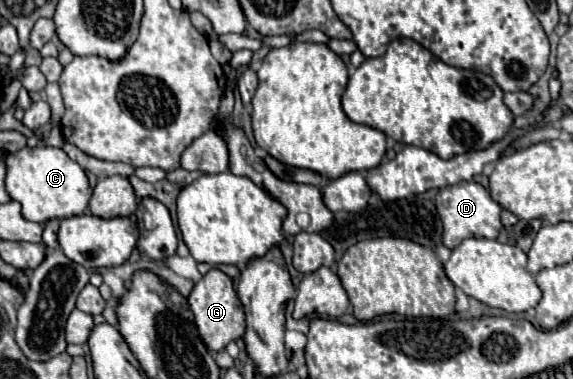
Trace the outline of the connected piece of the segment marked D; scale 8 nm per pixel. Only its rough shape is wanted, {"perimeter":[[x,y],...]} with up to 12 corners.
{"perimeter":[[477,182],[435,198],[443,244],[497,238],[501,206]]}

